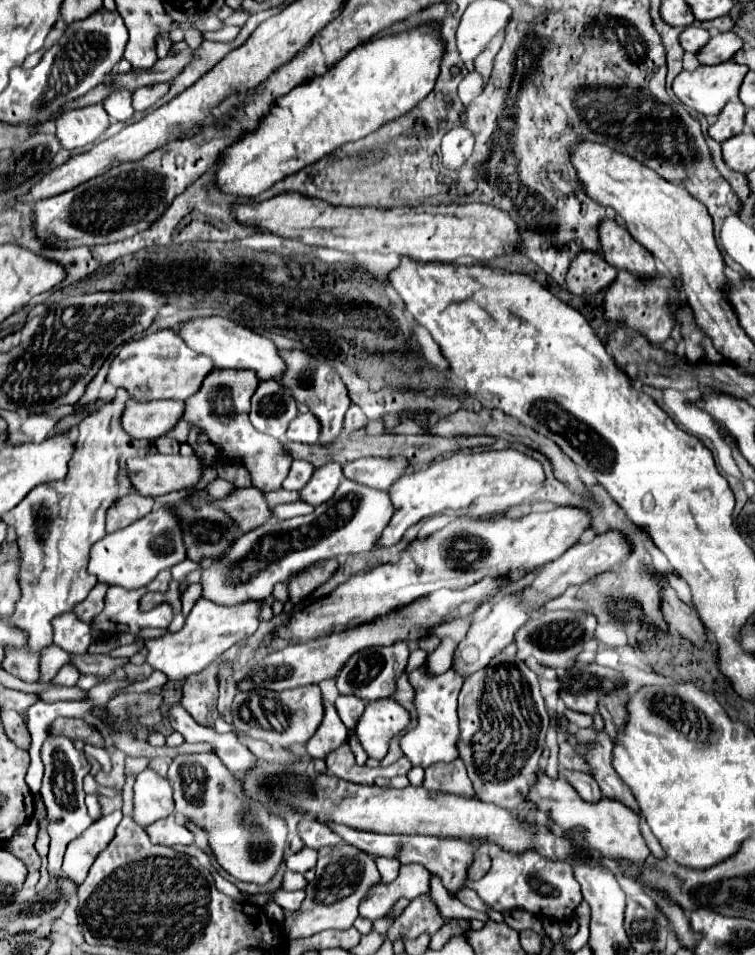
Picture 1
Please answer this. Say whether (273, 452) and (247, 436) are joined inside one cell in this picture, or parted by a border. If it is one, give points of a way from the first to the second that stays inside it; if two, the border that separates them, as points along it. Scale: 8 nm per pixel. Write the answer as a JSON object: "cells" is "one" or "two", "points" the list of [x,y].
{"cells":"one","points":[[259,442]]}

